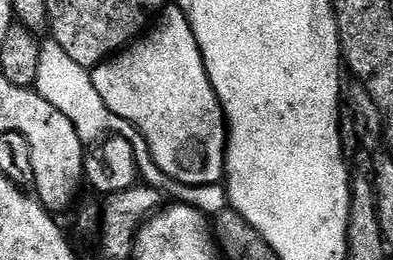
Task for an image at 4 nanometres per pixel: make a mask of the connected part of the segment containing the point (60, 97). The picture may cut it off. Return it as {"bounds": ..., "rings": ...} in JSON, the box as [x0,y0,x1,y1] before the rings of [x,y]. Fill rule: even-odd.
{"bounds":[35,40,130,144],"rings":[[[49,40],[41,47],[39,76],[35,89],[44,100],[59,108],[59,111],[71,120],[85,144],[96,144],[114,132],[121,136],[130,133],[129,123],[115,116],[111,108],[107,108],[107,104],[103,102],[103,96],[99,96],[99,92],[93,87],[92,73],[86,67],[75,64],[75,60],[71,60],[71,56],[67,56],[67,52],[63,52],[57,42]]]}

